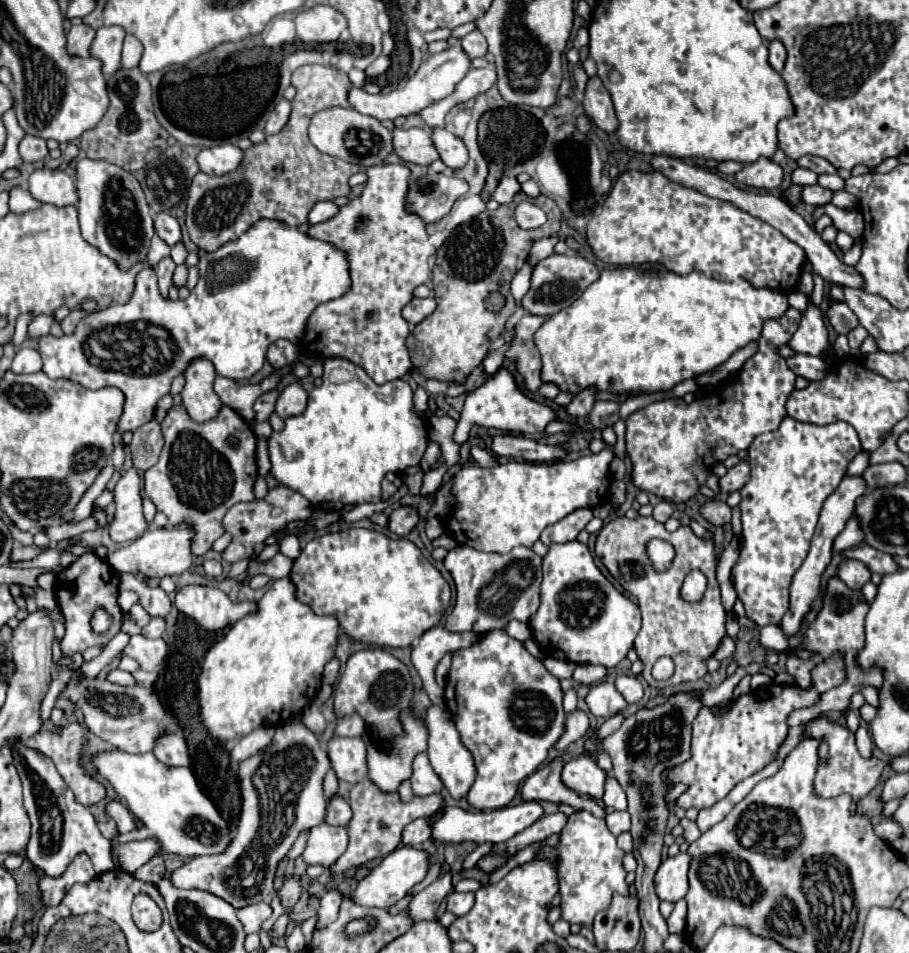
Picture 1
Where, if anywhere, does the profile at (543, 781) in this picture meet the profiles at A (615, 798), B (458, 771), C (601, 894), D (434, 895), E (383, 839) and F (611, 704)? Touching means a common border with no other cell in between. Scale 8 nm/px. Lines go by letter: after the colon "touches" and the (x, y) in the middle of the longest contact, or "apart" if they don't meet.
A: touches (603, 806)
B: apart
C: touches (590, 812)
D: apart
E: apart
F: apart

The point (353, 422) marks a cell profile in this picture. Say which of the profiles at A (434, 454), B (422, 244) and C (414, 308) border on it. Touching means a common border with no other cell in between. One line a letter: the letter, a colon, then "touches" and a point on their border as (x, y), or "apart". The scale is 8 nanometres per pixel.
A: touches (423, 452)
B: touches (363, 370)
C: apart

